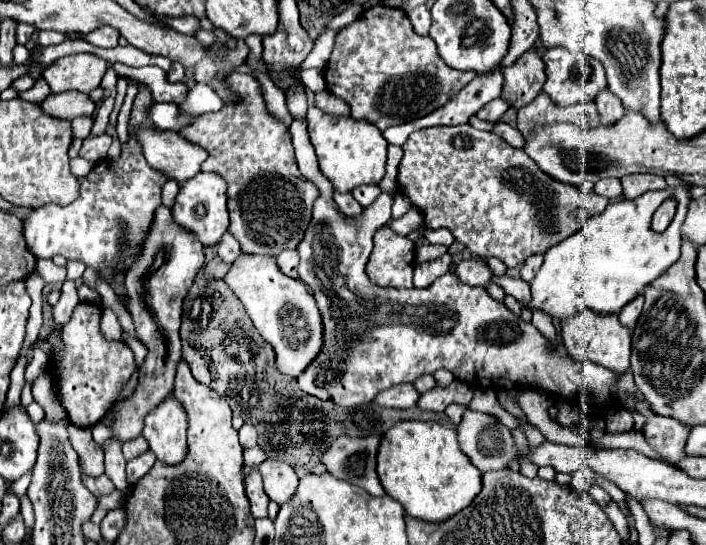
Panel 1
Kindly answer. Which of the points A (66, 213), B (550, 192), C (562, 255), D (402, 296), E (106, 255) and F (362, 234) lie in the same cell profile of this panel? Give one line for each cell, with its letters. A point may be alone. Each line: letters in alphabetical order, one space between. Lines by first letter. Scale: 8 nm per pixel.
A E
B
C
D F

